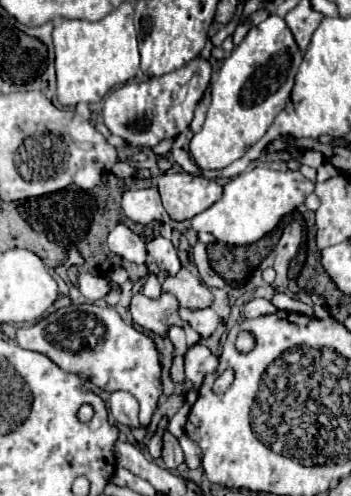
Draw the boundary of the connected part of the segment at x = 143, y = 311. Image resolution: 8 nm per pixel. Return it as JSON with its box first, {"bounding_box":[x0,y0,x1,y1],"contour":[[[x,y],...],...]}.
{"bounding_box":[131,294,201,346],"contour":[[[135,294],[131,300],[131,316],[133,316],[133,322],[139,324],[141,328],[147,328],[147,330],[159,332],[159,334],[165,334],[165,330],[171,324],[183,326],[187,332],[187,344],[193,346],[195,342],[199,342],[201,336],[177,316],[177,306],[179,304],[177,304],[175,296],[171,296],[171,294],[161,294],[159,300],[151,300],[143,294]]]}

